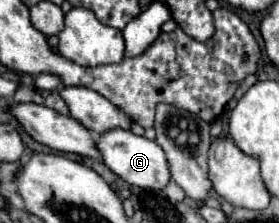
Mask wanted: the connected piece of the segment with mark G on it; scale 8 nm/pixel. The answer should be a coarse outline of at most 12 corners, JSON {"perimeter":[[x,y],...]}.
{"perimeter":[[117,128],[101,160],[125,182],[163,190],[171,180],[157,142]]}

